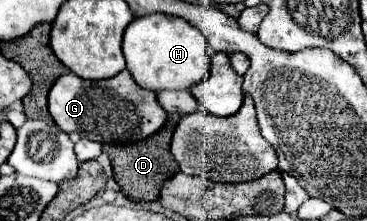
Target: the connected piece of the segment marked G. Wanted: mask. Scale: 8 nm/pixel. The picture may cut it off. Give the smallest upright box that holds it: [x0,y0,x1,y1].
[49,69,167,145]

